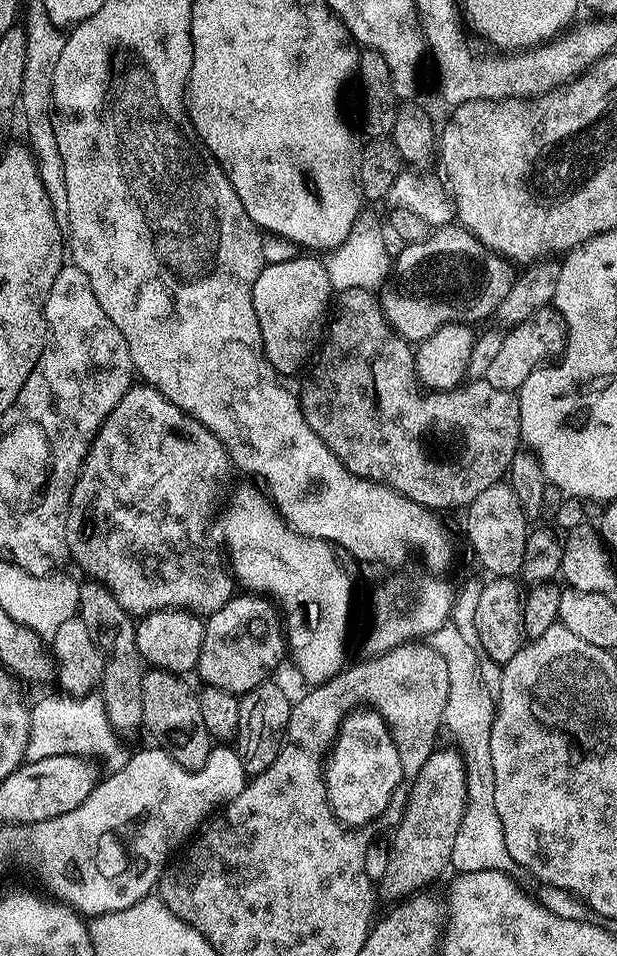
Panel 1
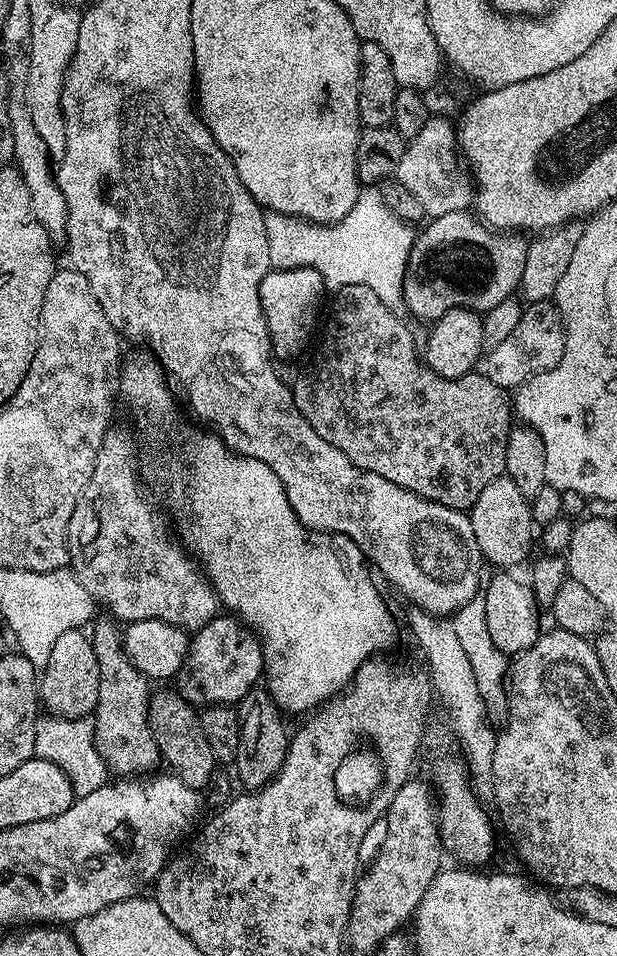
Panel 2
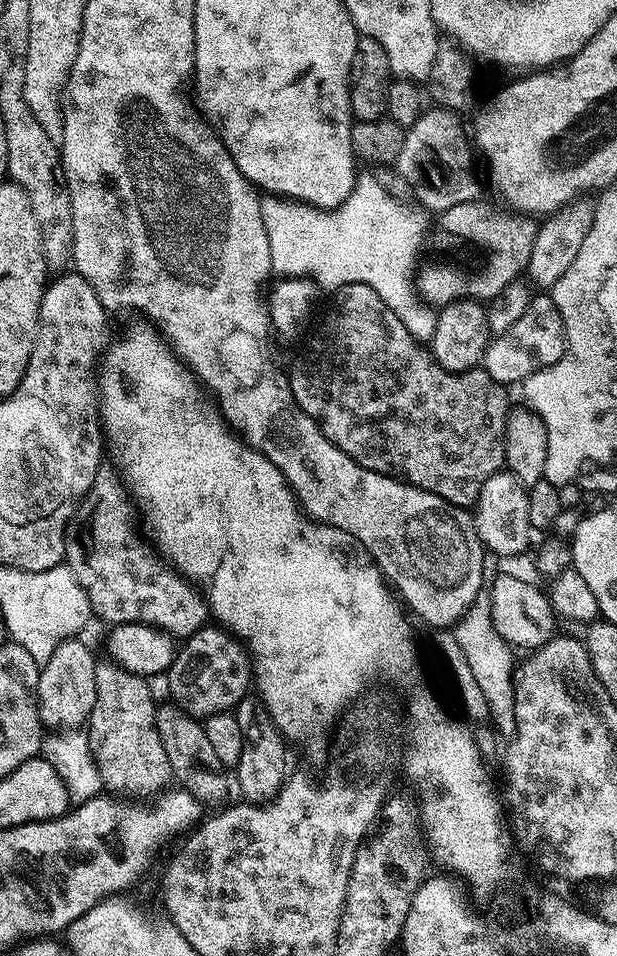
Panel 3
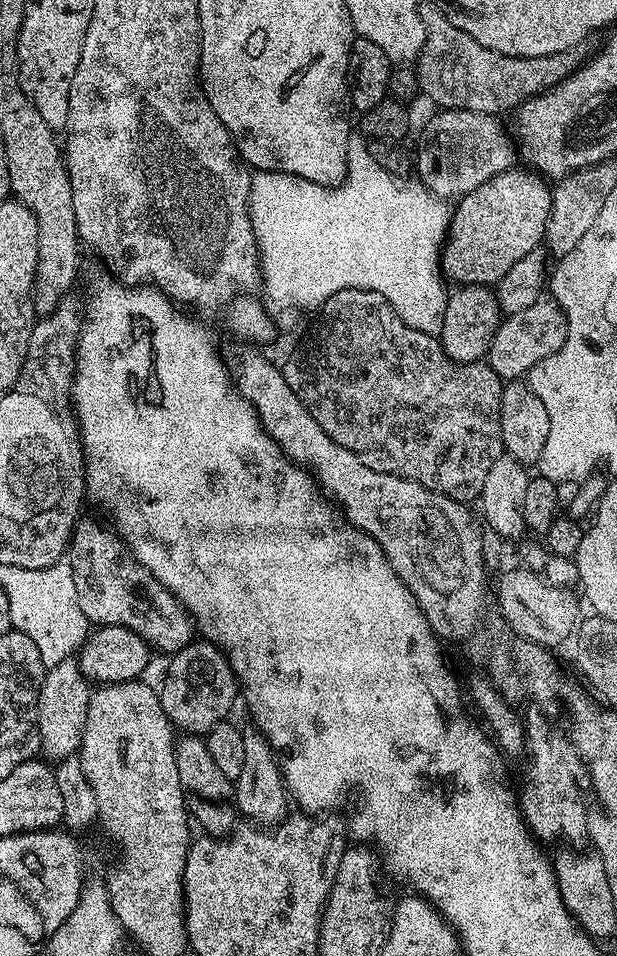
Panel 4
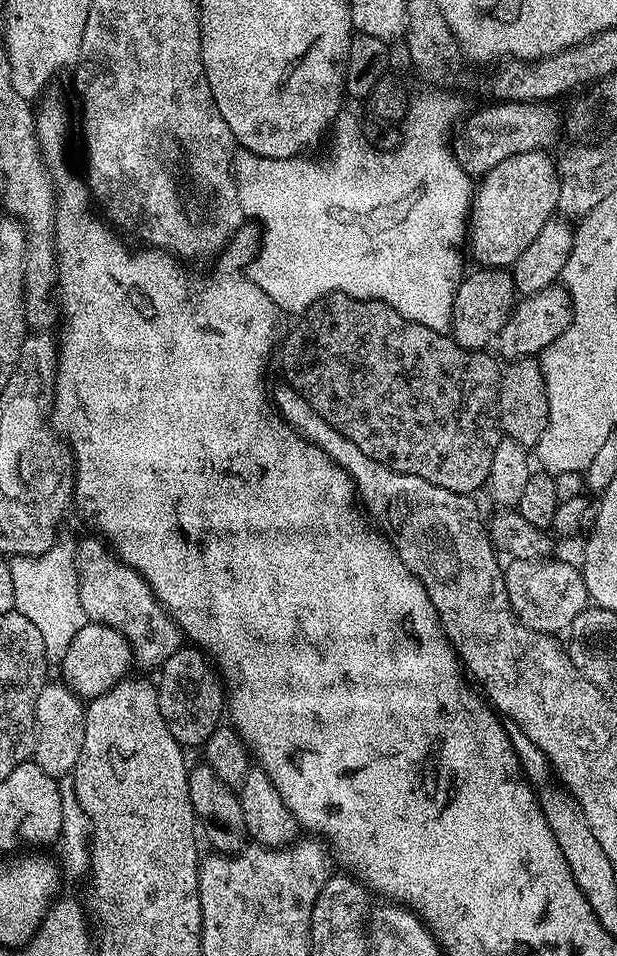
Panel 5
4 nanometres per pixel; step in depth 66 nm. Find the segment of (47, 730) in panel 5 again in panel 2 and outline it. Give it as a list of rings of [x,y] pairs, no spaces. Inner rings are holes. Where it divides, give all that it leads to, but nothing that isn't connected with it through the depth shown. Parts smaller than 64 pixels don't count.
[[[75,628],[66,634],[62,634],[62,638],[58,638],[58,642],[54,642],[54,650],[50,650],[50,662],[46,662],[46,666],[42,669],[42,675],[38,680],[38,700],[41,705],[44,704],[49,708],[47,710],[53,717],[62,719],[82,719],[91,717],[96,710],[98,702],[98,682],[100,681],[100,663],[94,654],[94,646],[91,639],[81,629]]]

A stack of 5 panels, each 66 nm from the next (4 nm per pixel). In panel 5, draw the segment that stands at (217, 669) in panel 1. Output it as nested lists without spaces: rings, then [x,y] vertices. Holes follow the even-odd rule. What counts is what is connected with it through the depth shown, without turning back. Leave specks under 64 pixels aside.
[[[181,646],[160,665],[158,675],[160,680],[158,679],[156,693],[160,713],[166,722],[166,730],[170,730],[170,734],[174,734],[174,738],[185,749],[199,749],[210,738],[210,734],[214,734],[214,730],[221,727],[223,720],[220,719],[225,719],[226,716],[226,693],[212,661],[195,646]]]

